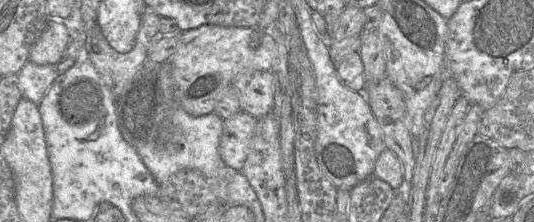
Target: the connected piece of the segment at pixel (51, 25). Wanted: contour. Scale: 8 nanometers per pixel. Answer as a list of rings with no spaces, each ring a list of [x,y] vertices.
[[[50,19],[32,47],[29,61],[37,65],[58,64],[69,42],[69,31],[63,22]]]

